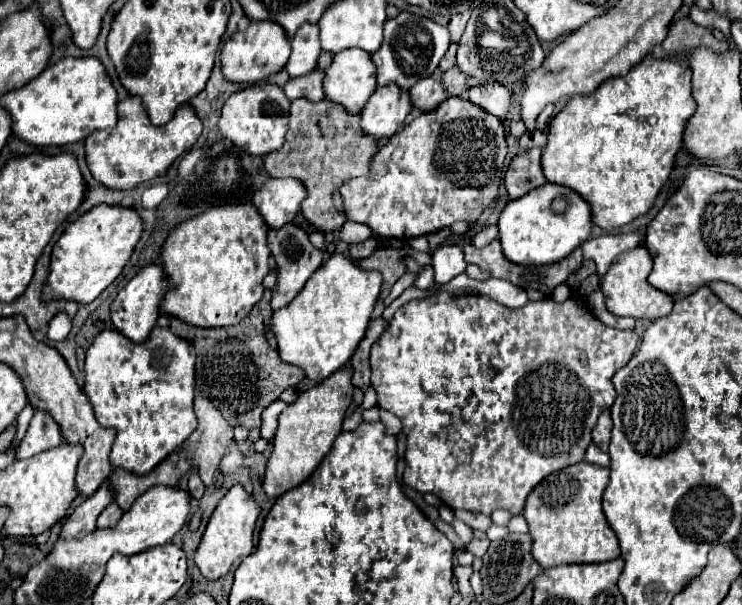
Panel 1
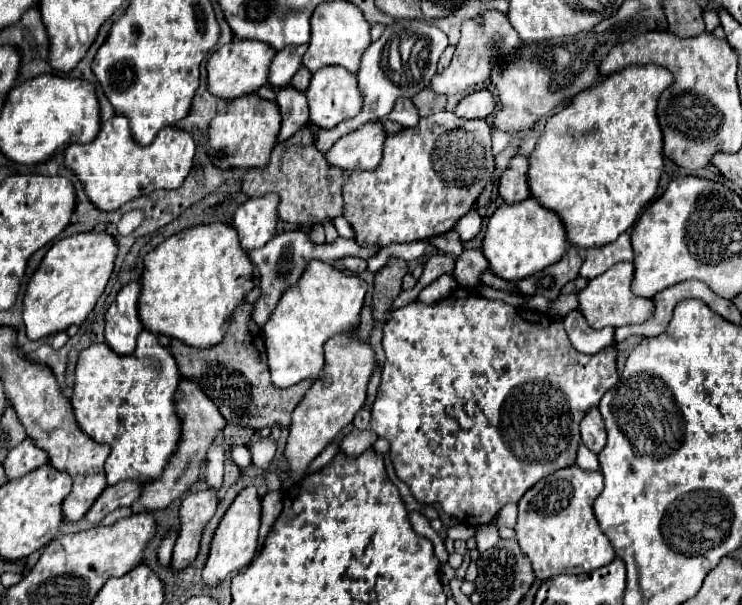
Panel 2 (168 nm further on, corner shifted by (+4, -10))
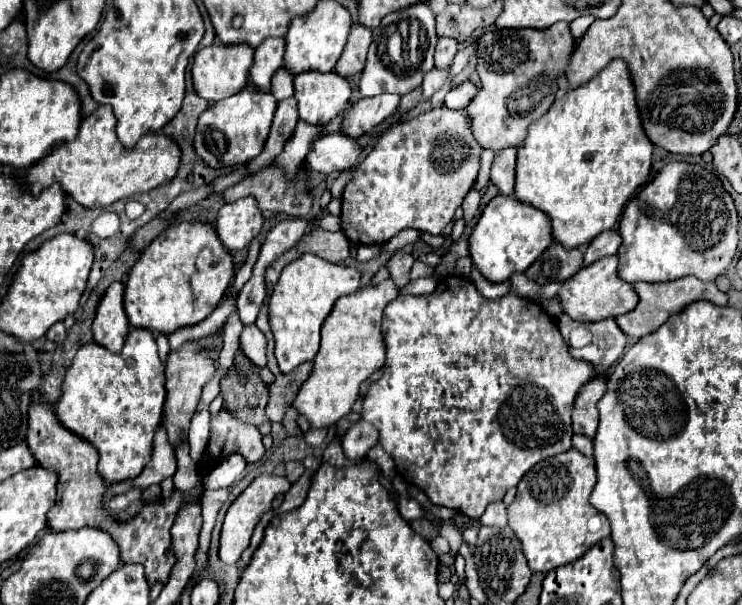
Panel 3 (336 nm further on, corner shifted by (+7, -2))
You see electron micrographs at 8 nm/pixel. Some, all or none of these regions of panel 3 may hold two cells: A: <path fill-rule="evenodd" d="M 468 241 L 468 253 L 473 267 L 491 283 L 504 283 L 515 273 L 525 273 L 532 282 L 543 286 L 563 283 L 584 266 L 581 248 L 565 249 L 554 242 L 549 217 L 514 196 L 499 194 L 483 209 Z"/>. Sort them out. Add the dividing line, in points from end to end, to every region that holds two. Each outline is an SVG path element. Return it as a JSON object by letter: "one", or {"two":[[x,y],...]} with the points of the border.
{"A":{"two":[[553,242],[532,262],[526,272]]}}

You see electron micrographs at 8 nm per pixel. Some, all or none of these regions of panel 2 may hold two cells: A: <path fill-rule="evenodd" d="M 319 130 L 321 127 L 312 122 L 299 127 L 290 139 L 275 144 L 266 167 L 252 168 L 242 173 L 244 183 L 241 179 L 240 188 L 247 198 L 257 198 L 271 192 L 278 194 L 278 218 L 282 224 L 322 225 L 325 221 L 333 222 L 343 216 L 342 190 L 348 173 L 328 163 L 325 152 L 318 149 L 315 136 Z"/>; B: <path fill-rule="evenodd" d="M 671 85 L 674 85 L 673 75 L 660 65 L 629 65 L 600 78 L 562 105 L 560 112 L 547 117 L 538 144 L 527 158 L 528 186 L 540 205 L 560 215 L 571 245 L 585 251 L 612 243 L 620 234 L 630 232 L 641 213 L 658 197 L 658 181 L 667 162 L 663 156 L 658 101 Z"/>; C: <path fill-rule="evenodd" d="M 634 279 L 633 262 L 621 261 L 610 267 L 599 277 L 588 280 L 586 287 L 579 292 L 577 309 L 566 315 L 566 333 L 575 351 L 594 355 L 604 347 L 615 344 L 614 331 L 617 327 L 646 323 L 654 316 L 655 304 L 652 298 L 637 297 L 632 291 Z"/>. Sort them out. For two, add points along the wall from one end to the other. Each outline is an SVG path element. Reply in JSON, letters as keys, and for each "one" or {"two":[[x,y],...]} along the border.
{"A":"one","B":"one","C":{"two":[[577,309],[594,328],[602,328],[607,325],[614,328]]}}

